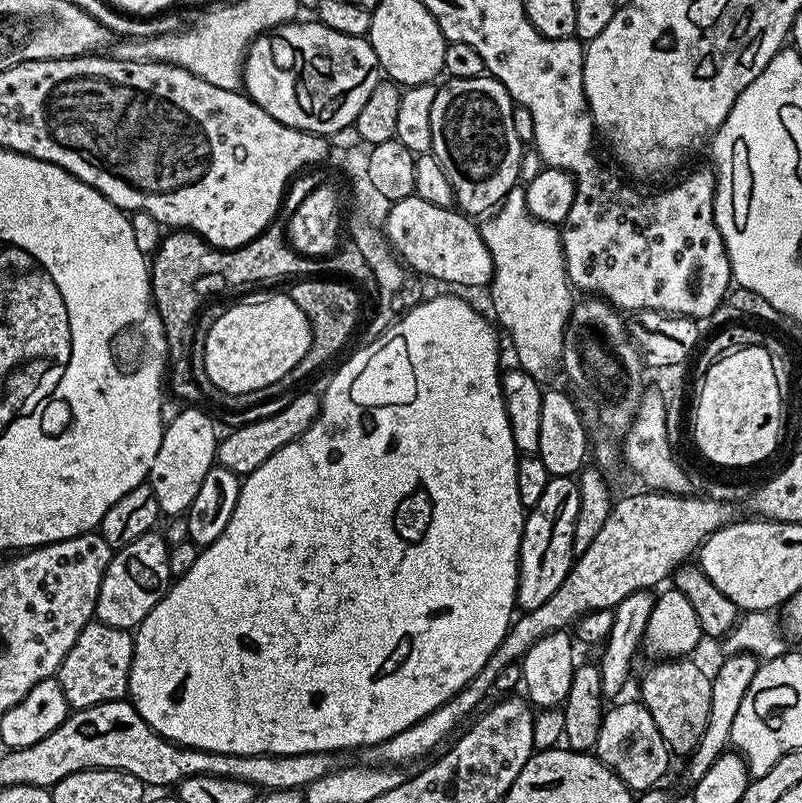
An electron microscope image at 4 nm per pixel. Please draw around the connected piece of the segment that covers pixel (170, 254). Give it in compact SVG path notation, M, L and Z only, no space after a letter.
M280 222L269 224L241 248L216 248L196 232L169 231L161 239L155 252L151 253L150 279L152 302L160 315L168 347L166 364L170 369L171 395L185 402L199 401L196 399L202 396L202 388L200 392L196 372L192 369L192 355L195 352L197 355L198 352L197 341L196 344L192 341L192 331L196 328L196 315L203 310L204 304L218 299L219 296L243 297L240 295L255 284L272 284L275 280L292 282L297 278L316 278L321 274L328 278L355 282L357 285L365 284L369 290L376 286L374 274L353 242L345 243L332 255L323 258L302 256L289 244L285 225Z

